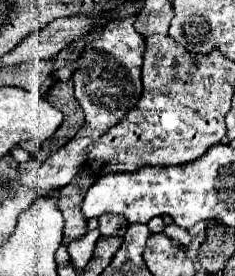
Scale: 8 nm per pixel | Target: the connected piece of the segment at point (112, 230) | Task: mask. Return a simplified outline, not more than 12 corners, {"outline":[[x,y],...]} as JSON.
{"outline":[[120,215],[99,217],[105,236],[123,237],[127,221]]}

